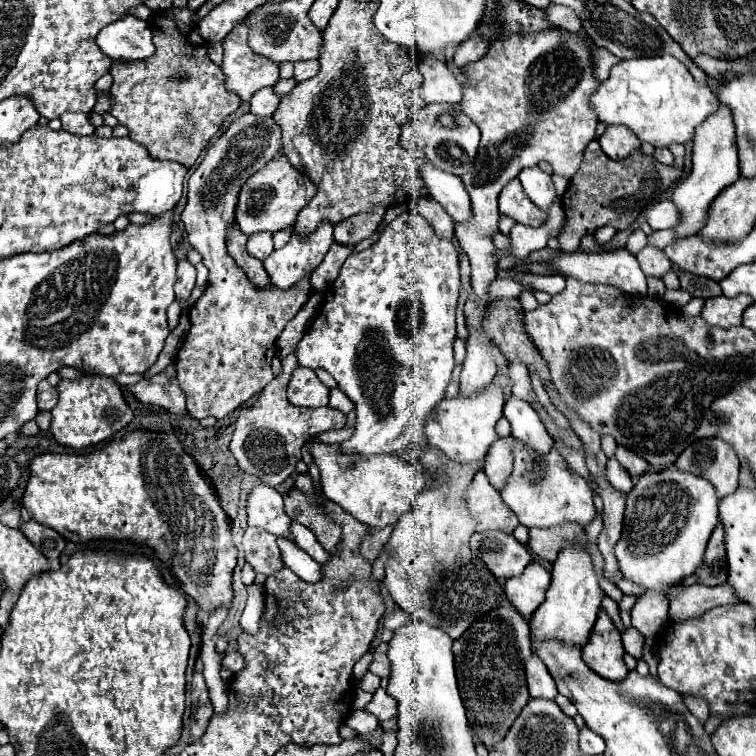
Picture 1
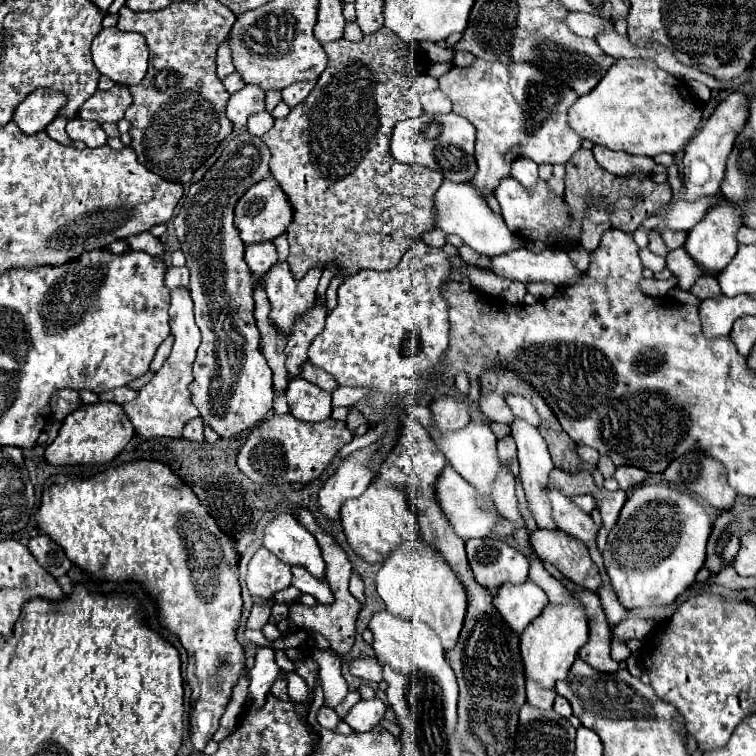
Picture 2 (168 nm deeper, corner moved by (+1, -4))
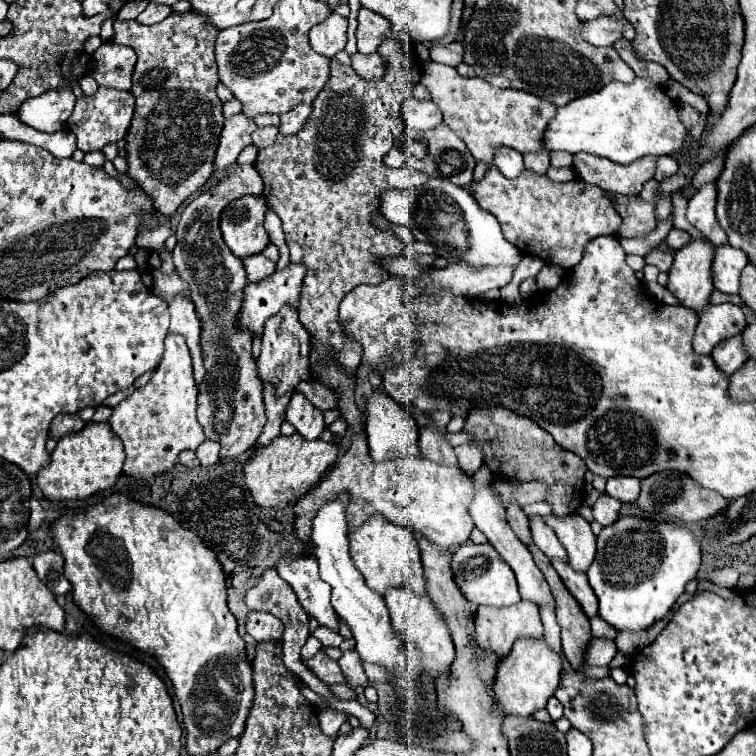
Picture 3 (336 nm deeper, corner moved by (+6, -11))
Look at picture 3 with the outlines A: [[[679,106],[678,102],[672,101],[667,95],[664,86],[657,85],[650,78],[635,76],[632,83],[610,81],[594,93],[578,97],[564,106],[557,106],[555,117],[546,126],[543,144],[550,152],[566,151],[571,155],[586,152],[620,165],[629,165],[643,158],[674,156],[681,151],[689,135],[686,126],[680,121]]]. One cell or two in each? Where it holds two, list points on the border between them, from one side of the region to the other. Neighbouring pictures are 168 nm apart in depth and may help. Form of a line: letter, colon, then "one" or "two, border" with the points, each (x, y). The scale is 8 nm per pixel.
A: one

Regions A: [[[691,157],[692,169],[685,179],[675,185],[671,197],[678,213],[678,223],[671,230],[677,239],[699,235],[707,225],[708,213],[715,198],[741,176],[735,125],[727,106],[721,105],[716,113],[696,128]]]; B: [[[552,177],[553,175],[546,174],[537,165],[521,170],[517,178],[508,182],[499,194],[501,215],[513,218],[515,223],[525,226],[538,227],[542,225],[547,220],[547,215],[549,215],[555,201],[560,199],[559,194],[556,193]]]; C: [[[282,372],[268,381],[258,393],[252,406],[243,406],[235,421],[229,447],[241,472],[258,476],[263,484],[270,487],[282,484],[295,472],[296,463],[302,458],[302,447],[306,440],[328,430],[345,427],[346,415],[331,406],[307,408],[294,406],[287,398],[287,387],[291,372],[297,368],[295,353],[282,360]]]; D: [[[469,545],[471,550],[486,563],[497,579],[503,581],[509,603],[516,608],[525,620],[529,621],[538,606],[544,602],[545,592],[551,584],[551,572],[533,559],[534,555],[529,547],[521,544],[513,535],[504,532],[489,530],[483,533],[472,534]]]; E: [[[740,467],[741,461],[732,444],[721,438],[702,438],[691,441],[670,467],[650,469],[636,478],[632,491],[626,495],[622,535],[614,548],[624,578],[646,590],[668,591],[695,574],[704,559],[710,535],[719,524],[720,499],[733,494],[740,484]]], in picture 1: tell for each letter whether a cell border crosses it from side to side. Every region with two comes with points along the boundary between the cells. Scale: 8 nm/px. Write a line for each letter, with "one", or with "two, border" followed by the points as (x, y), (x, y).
A: one
B: two, border (517, 177), (529, 199), (541, 211), (547, 214)
C: one
D: two, border (532, 558), (520, 573), (502, 580)
E: two, border (675, 462), (685, 471), (690, 471), (707, 479), (715, 488), (719, 499)

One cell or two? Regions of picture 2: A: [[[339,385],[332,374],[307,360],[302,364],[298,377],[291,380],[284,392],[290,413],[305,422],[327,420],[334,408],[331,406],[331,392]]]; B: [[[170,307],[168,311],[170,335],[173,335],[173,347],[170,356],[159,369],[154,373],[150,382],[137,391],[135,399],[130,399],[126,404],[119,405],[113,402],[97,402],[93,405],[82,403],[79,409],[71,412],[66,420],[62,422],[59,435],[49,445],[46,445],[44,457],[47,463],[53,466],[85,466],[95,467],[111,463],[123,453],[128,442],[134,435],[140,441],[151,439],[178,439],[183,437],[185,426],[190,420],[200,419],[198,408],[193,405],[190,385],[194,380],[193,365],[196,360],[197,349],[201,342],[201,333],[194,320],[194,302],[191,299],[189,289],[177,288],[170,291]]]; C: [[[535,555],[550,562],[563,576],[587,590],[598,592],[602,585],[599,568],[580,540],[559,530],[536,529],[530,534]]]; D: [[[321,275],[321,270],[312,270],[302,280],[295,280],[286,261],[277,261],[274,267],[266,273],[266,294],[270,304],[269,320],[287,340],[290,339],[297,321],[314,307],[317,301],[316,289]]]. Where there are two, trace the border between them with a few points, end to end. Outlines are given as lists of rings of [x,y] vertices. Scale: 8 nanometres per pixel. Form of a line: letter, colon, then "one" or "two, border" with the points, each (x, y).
A: two, border (298, 377), (306, 379), (330, 393)
B: two, border (122, 405), (122, 409), (133, 426), (135, 434)
C: one
D: one

